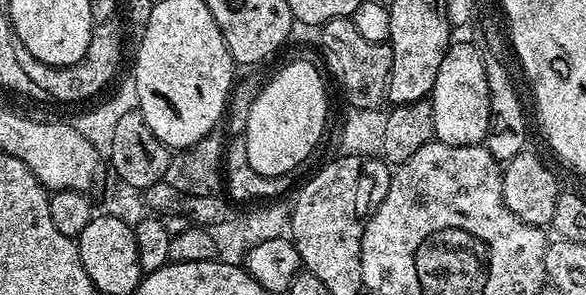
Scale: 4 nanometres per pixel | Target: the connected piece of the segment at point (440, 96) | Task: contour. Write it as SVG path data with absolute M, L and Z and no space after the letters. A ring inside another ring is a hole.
M455 41L447 48L447 56L441 61L441 69L437 69L437 81L429 96L435 118L434 138L438 142L473 147L488 138L493 110L486 67L484 56L479 56L467 43Z

